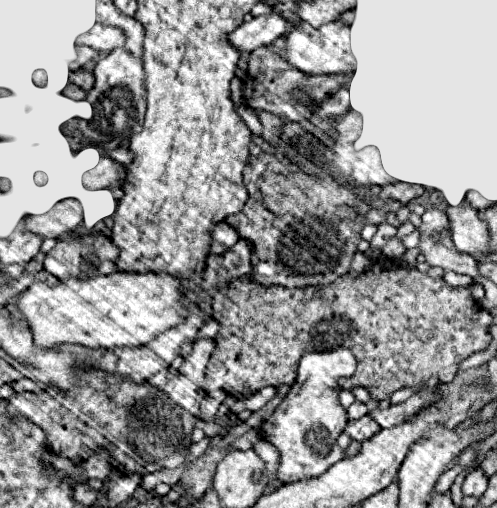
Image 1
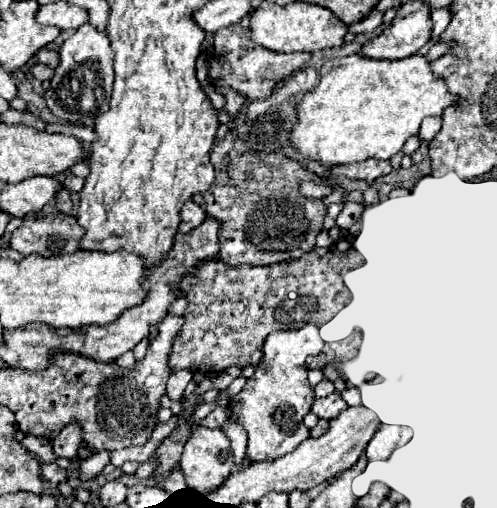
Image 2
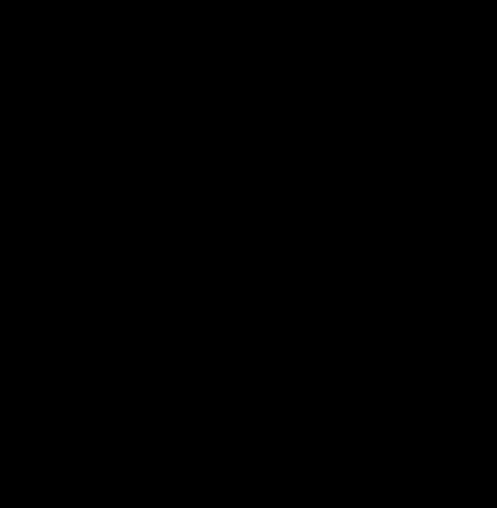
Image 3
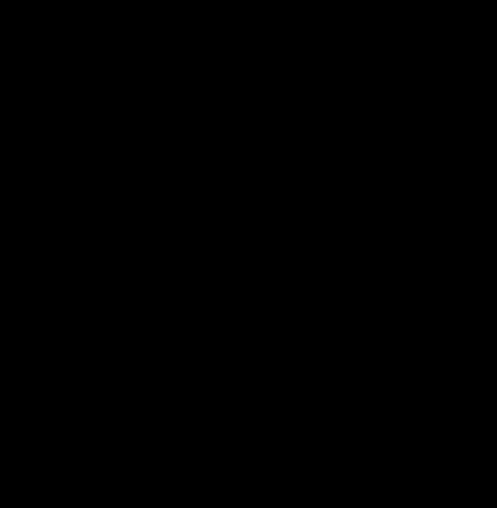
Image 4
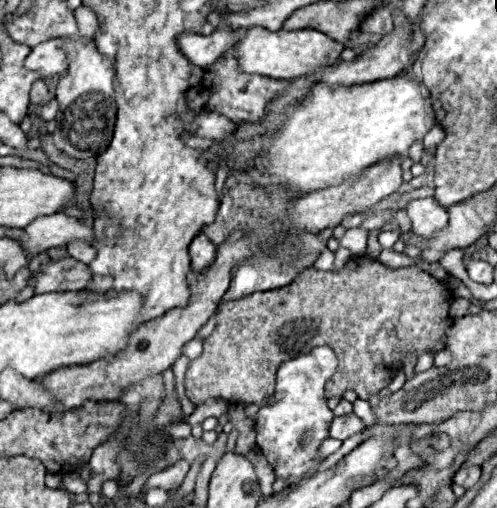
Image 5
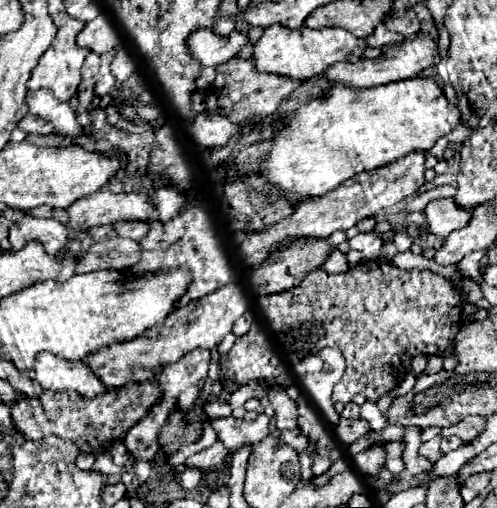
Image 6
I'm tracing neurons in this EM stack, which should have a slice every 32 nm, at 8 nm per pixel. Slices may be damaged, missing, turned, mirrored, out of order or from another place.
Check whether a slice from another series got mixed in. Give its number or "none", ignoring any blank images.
none

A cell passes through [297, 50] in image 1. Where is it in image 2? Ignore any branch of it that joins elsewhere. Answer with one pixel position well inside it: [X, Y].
[301, 26]

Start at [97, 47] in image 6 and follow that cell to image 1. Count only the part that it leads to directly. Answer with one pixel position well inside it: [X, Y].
[107, 39]

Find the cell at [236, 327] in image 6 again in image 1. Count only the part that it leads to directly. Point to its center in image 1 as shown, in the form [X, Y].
[144, 429]

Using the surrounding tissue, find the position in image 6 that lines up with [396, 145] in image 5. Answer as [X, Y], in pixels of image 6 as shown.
[419, 145]

